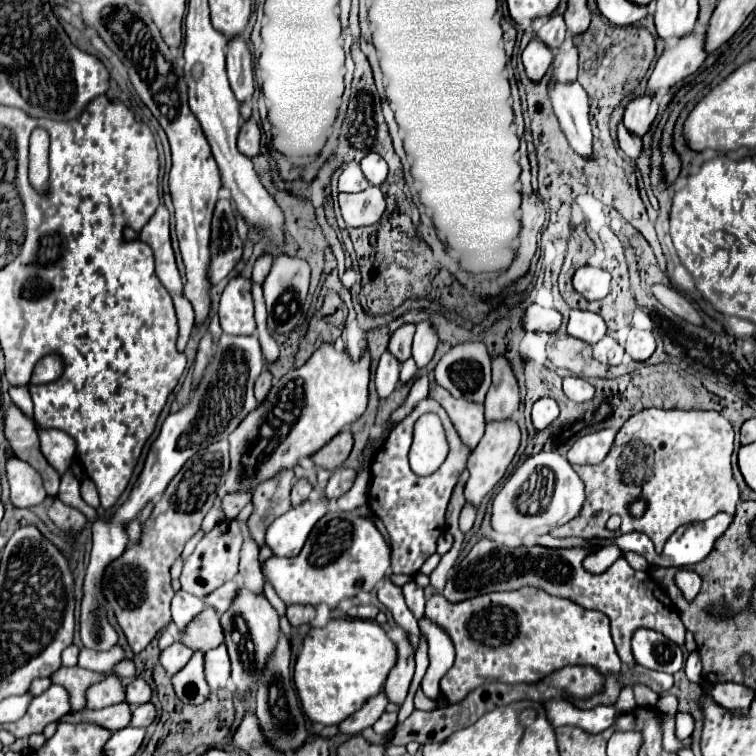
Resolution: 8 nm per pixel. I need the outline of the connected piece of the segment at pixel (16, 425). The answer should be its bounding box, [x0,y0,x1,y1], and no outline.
[4,405,60,497]

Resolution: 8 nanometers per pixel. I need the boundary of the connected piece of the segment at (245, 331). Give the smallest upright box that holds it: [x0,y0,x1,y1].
[220,277,256,335]

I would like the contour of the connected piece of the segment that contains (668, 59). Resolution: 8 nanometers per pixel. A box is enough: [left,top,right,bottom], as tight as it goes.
[648,33,706,93]

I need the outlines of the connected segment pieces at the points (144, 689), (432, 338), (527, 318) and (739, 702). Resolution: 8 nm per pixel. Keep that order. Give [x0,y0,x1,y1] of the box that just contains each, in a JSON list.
[[126,679,152,707],[412,321,438,367],[522,303,562,333],[710,683,754,711]]

